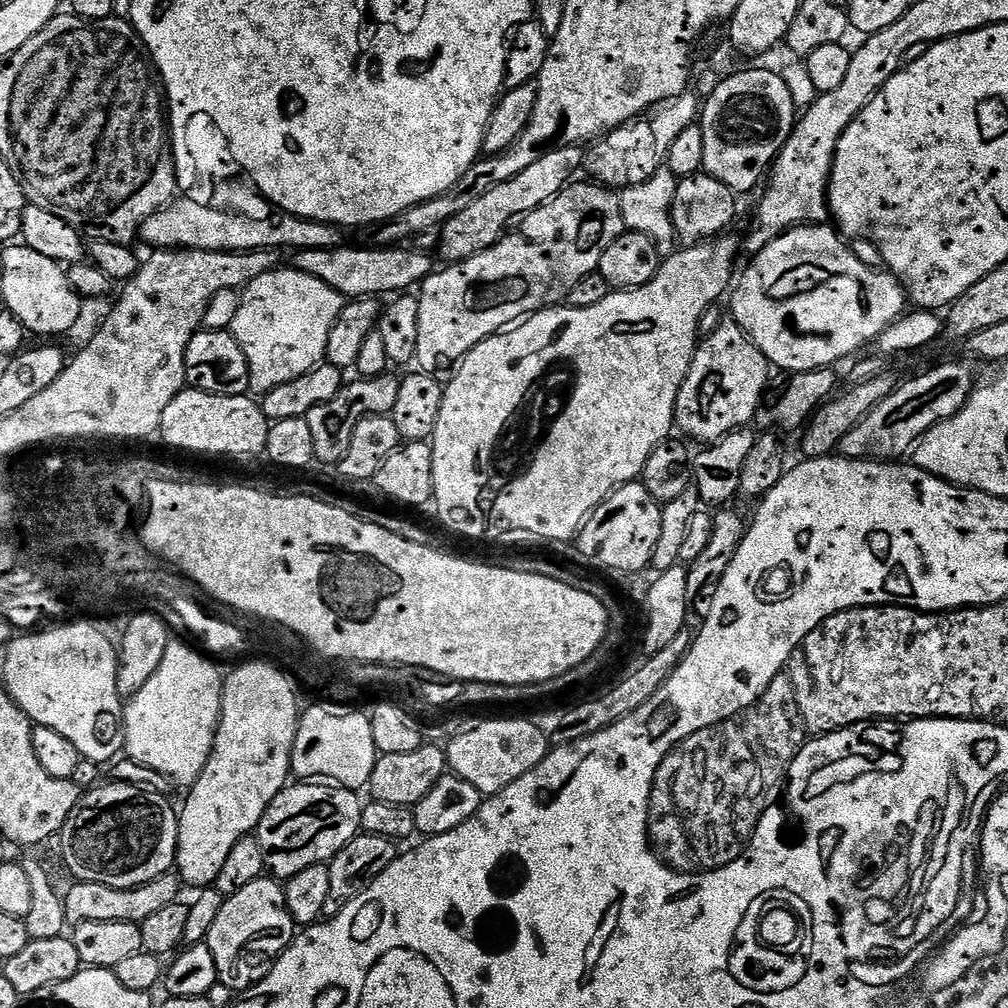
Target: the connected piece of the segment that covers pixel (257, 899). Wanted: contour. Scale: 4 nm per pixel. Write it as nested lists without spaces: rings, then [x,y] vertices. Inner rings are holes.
[[[261,878],[250,882],[250,886],[242,886],[238,894],[225,899],[222,911],[219,912],[218,918],[214,918],[214,926],[210,926],[208,931],[206,943],[210,954],[214,954],[217,981],[232,988],[233,993],[236,994],[243,992],[245,988],[251,988],[265,976],[277,958],[286,951],[297,932],[298,925],[288,912],[283,887],[275,879]]]

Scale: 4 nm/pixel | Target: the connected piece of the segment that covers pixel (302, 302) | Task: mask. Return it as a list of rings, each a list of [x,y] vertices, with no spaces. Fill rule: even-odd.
[[[277,266],[271,272],[262,274],[244,285],[240,292],[238,314],[234,314],[230,331],[238,346],[242,346],[242,354],[246,354],[246,362],[250,366],[251,391],[257,392],[256,394],[269,392],[286,382],[294,382],[294,378],[325,363],[330,330],[345,303],[345,297],[330,286],[326,286],[326,282],[300,272],[294,266],[288,268]]]

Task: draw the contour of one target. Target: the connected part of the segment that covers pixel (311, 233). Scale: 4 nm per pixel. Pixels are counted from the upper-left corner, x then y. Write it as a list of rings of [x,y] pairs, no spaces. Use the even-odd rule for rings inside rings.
[[[177,198],[166,208],[160,209],[152,216],[145,218],[142,225],[142,240],[156,250],[171,250],[173,248],[189,248],[190,251],[206,250],[207,252],[266,252],[292,248],[291,250],[318,250],[319,248],[338,248],[345,243],[345,233],[335,224],[323,224],[317,220],[300,218],[292,220],[292,216],[277,215],[276,219],[264,220],[264,224],[248,224],[248,220],[238,218],[238,215],[222,216],[220,212],[209,207],[198,206],[187,198]]]

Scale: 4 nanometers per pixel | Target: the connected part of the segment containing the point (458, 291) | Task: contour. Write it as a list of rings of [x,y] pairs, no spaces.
[[[573,182],[568,187],[562,189],[558,195],[550,202],[546,202],[540,208],[536,208],[529,212],[527,216],[519,221],[520,229],[509,231],[501,236],[500,241],[492,248],[482,250],[482,254],[474,254],[474,258],[464,261],[462,264],[448,264],[444,269],[433,271],[431,276],[425,278],[423,284],[418,288],[418,350],[416,351],[415,363],[418,365],[419,371],[429,374],[447,373],[449,369],[458,362],[458,352],[463,356],[474,346],[478,346],[486,337],[495,336],[507,329],[509,326],[515,325],[517,322],[523,321],[532,315],[533,312],[540,312],[543,308],[551,308],[559,305],[561,302],[567,301],[570,290],[574,290],[577,282],[582,282],[582,278],[586,278],[586,274],[597,271],[600,267],[600,259],[602,254],[606,254],[606,250],[617,240],[625,231],[624,219],[622,218],[622,210],[620,209],[620,197],[615,191],[606,187],[601,187],[595,182],[585,182],[579,184]]]

